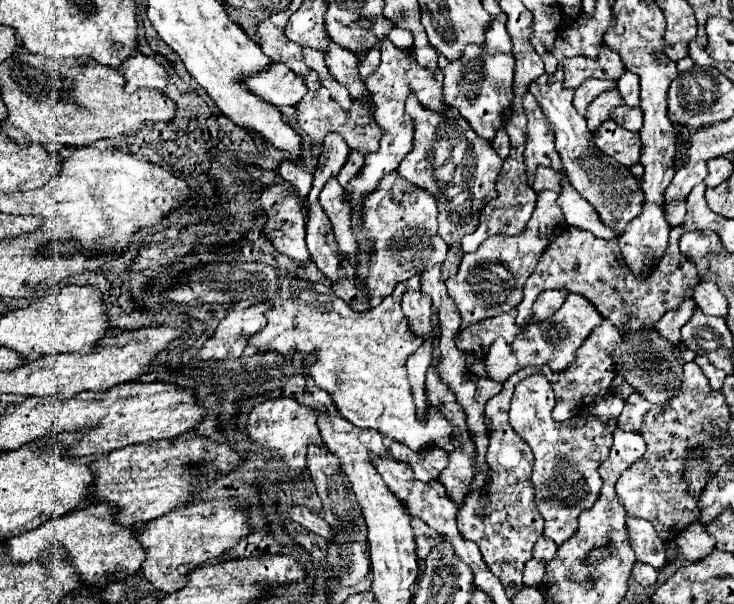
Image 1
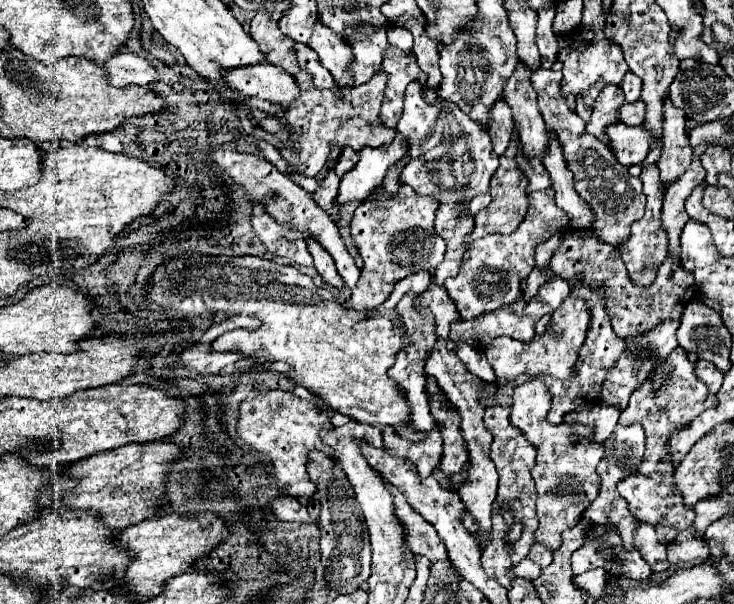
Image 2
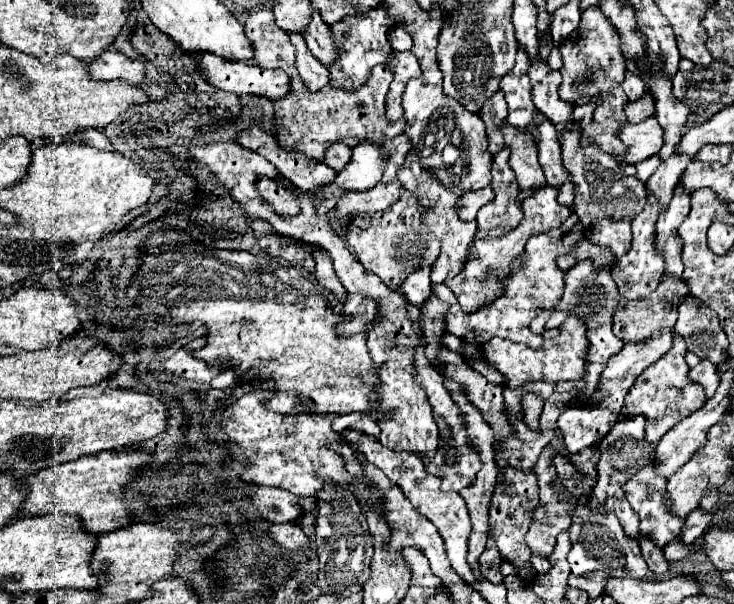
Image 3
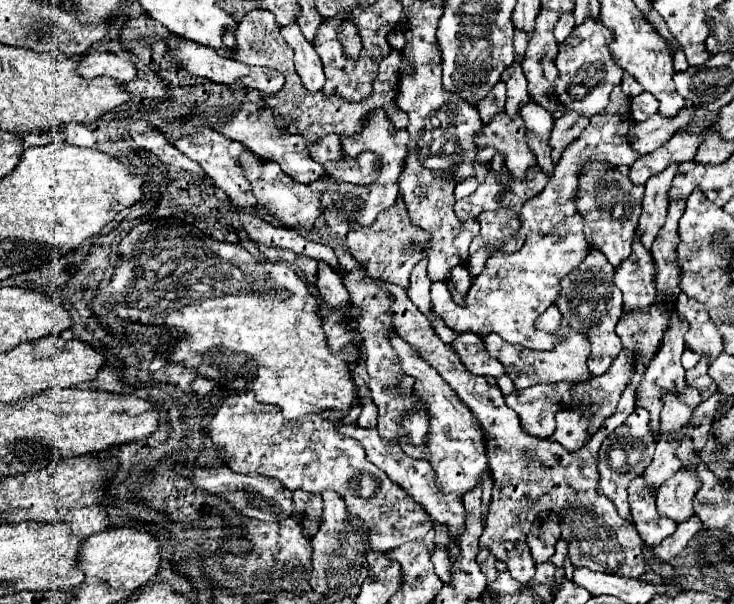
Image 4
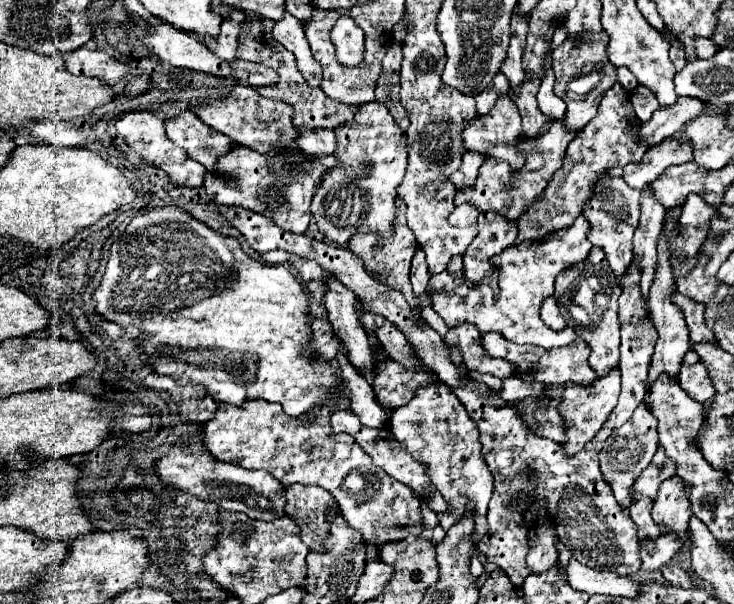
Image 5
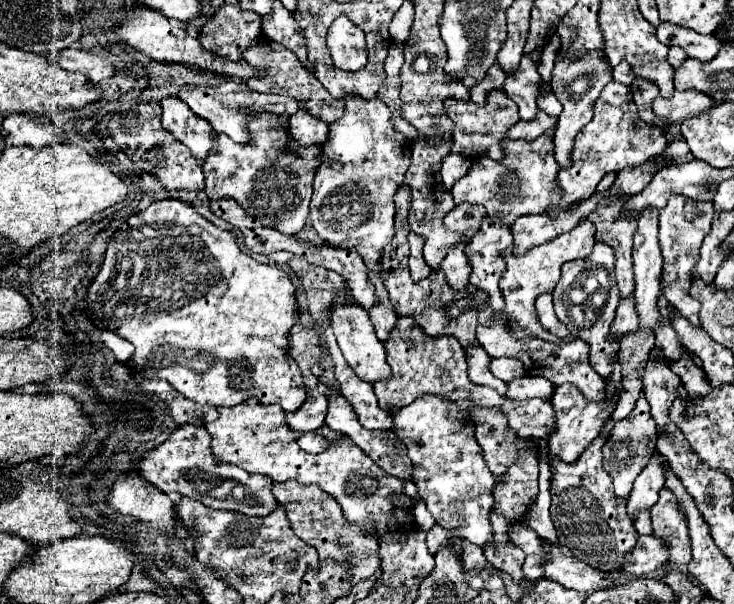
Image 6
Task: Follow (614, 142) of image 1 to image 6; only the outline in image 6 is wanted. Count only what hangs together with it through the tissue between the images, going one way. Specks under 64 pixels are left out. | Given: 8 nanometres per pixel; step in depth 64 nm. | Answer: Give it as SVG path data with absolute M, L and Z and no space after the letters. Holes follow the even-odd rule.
M688 90L688 92L674 92L672 98L668 98L668 100L658 96L652 104L652 110L658 116L666 118L668 122L676 124L676 122L682 122L690 116L696 116L704 110L710 110L712 106L714 106L714 100L708 94Z

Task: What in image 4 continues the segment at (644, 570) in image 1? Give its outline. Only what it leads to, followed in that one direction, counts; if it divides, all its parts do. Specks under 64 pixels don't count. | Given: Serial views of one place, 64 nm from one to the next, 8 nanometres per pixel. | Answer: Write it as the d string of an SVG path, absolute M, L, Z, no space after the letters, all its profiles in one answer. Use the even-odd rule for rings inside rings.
M382 282L380 286L392 296L392 310L388 312L388 316L392 316L394 330L408 344L412 344L412 348L428 364L432 364L432 368L440 372L440 376L450 384L450 388L460 396L460 400L470 408L470 412L482 426L482 434L486 440L488 468L494 476L494 488L490 510L486 516L486 528L480 536L478 548L480 550L488 548L496 560L508 566L512 578L516 578L520 584L526 584L536 570L526 544L526 534L540 512L552 510L560 518L562 540L568 544L572 566L576 568L586 566L592 570L630 578L638 578L640 574L644 574L646 564L640 554L642 540L636 532L636 526L630 520L618 516L612 500L600 496L598 492L600 474L596 464L598 464L598 448L604 442L604 438L612 434L612 430L616 430L620 424L624 424L624 420L636 410L636 388L644 378L644 368L648 366L648 360L652 360L654 352L658 350L662 332L668 328L666 314L658 306L650 306L644 312L622 314L616 326L616 334L622 340L622 348L628 348L636 352L636 356L640 356L640 360L636 360L636 372L632 372L632 380L628 382L628 388L622 392L616 412L608 416L608 420L604 420L600 430L588 440L584 448L580 448L580 452L568 452L564 446L556 444L550 438L542 440L536 436L528 436L528 432L522 430L518 414L504 404L500 388L490 386L482 376L476 376L466 370L456 352L438 338L426 316L406 296L404 288L388 282Z

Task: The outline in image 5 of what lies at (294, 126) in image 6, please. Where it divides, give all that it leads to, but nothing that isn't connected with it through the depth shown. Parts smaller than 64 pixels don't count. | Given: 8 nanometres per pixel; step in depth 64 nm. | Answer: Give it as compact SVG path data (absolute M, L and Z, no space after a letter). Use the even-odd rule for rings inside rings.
M296 128L296 144L302 152L312 156L332 154L336 146L336 136L328 128L316 128L316 132L308 132L308 128Z

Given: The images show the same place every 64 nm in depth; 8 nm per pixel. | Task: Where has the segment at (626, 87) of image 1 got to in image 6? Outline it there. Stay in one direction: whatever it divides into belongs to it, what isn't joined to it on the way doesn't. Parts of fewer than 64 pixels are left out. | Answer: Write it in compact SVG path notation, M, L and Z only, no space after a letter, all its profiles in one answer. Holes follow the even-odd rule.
M620 62L620 64L618 64L614 70L612 70L612 78L614 78L616 82L620 82L620 84L626 84L626 86L630 86L630 84L632 84L632 80L634 80L636 76L634 76L632 68L628 68L628 64Z

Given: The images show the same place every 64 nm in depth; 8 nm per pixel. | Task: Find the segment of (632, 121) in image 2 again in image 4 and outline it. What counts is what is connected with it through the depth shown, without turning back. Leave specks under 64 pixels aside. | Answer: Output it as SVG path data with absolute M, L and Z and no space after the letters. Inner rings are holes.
M642 92L642 94L638 94L636 98L632 98L630 112L632 112L632 118L634 118L636 122L644 122L644 120L648 120L652 114L658 112L658 100L656 100L650 92Z

